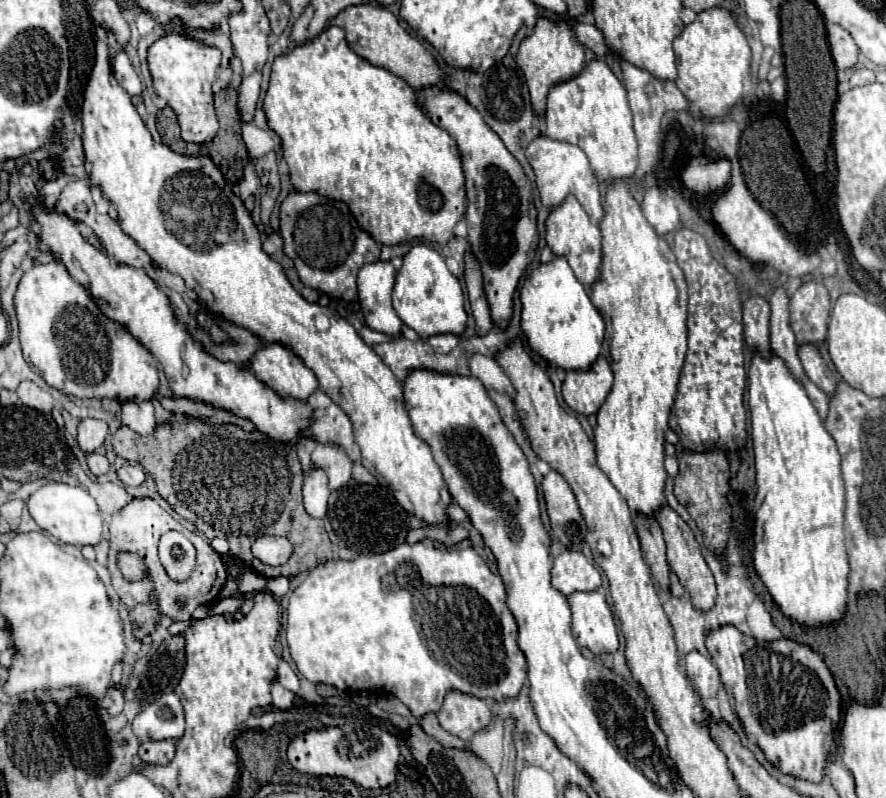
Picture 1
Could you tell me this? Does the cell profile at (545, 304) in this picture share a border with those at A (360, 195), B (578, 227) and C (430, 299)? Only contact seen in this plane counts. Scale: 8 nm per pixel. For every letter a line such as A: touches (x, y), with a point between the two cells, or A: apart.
A: apart
B: touches (572, 271)
C: apart

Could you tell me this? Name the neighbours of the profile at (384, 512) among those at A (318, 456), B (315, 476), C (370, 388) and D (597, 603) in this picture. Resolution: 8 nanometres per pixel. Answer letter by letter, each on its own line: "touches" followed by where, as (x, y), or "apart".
A: touches (347, 480)
B: touches (327, 504)
C: touches (384, 486)
D: apart

